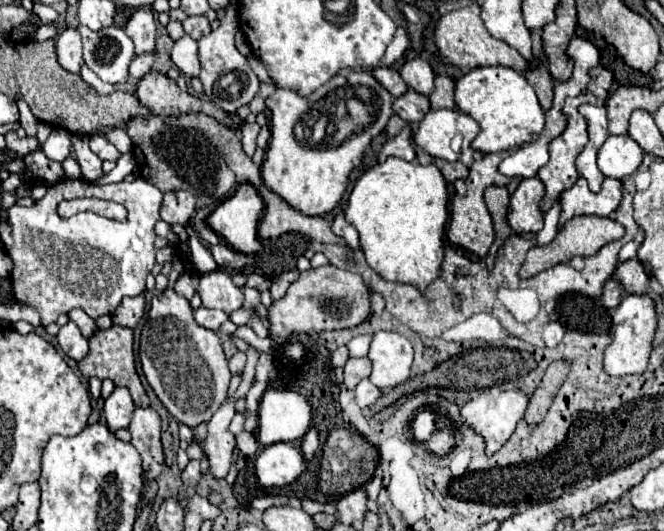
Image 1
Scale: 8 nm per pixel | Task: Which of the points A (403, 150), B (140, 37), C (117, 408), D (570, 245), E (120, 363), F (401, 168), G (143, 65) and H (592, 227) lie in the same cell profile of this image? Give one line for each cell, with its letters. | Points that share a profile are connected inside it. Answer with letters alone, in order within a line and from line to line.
A
B
C
D H
E
F
G

